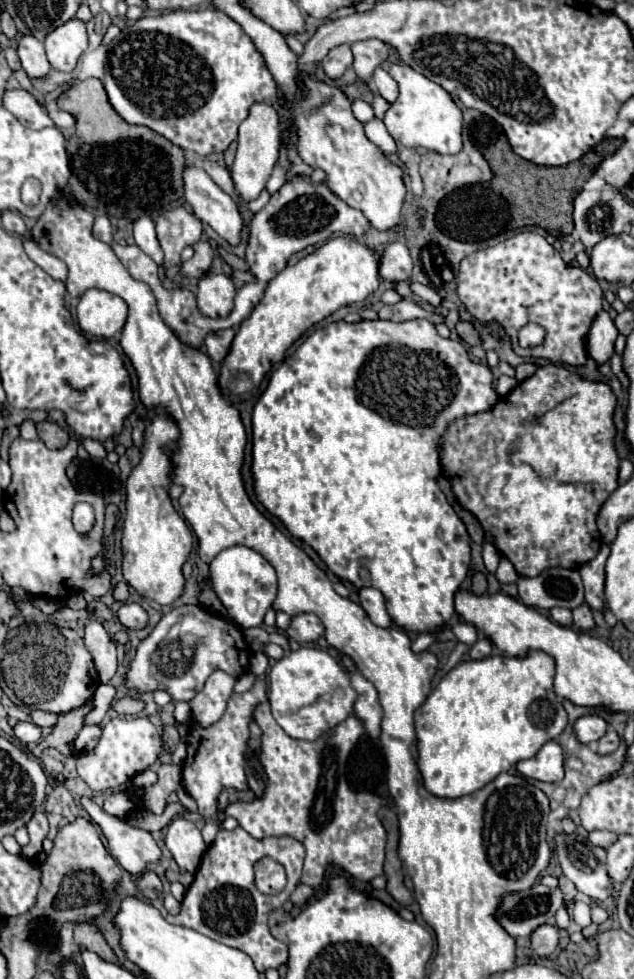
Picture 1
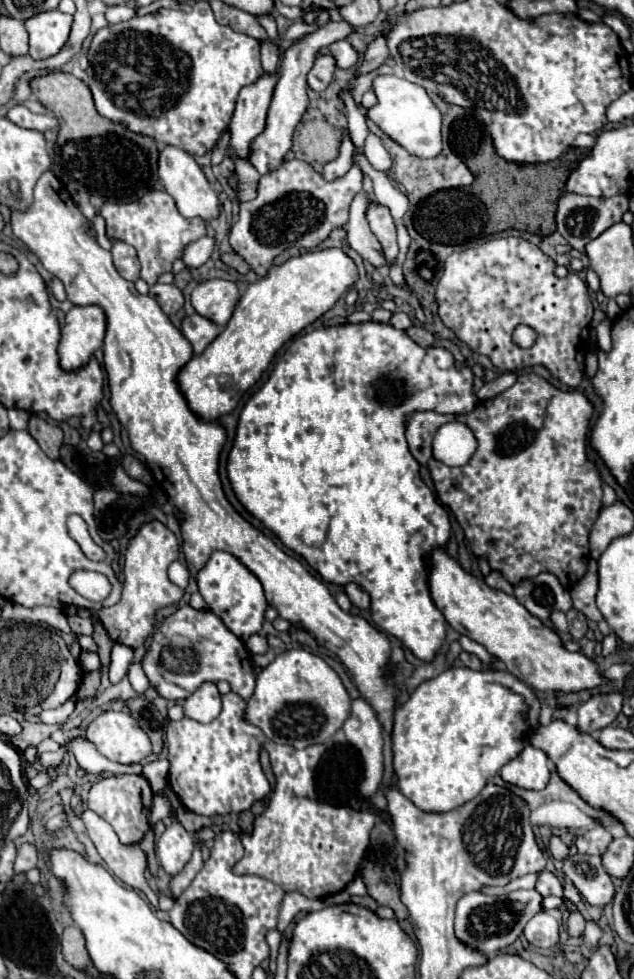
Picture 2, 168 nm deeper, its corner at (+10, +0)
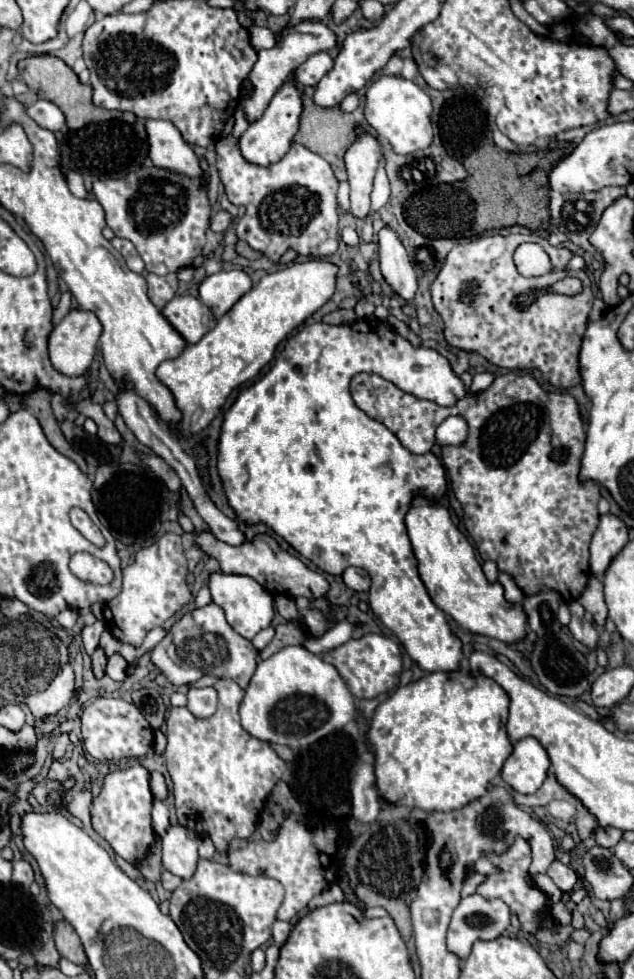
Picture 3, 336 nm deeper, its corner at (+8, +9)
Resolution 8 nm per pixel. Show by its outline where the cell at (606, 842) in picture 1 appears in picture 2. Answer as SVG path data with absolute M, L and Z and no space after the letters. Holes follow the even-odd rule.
M595 826L585 834L579 834L575 838L575 846L581 854L603 854L609 846L609 842L613 840L611 832L603 826Z

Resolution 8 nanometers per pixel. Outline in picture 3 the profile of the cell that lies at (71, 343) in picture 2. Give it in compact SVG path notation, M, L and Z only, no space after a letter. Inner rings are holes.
M83 309L69 311L69 315L59 325L55 325L53 331L49 333L47 349L49 349L51 365L65 377L81 377L93 361L101 329L103 327L99 325L99 319L93 313L87 313Z

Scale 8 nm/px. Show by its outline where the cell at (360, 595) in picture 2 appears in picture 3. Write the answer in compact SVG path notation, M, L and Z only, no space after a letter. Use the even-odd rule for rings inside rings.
M347 567L345 571L343 571L343 581L345 581L345 585L349 587L349 589L353 589L353 591L357 591L357 593L361 593L361 591L369 591L369 575L363 571L363 569L359 569L359 567Z

